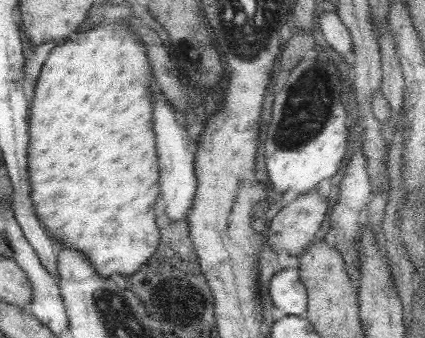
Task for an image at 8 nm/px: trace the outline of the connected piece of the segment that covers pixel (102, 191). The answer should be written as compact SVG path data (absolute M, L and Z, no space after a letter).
M122 19L112 23L100 23L96 27L84 32L76 32L74 42L67 38L64 42L52 47L35 83L29 89L28 110L28 142L26 149L26 174L29 197L36 218L49 232L53 240L63 248L81 252L89 266L100 278L109 278L110 274L128 276L134 274L156 250L159 241L159 232L155 223L155 212L152 208L156 194L158 194L158 168L156 168L156 152L154 152L154 132L152 132L152 102L150 102L150 69L143 44L132 32L126 30Z

